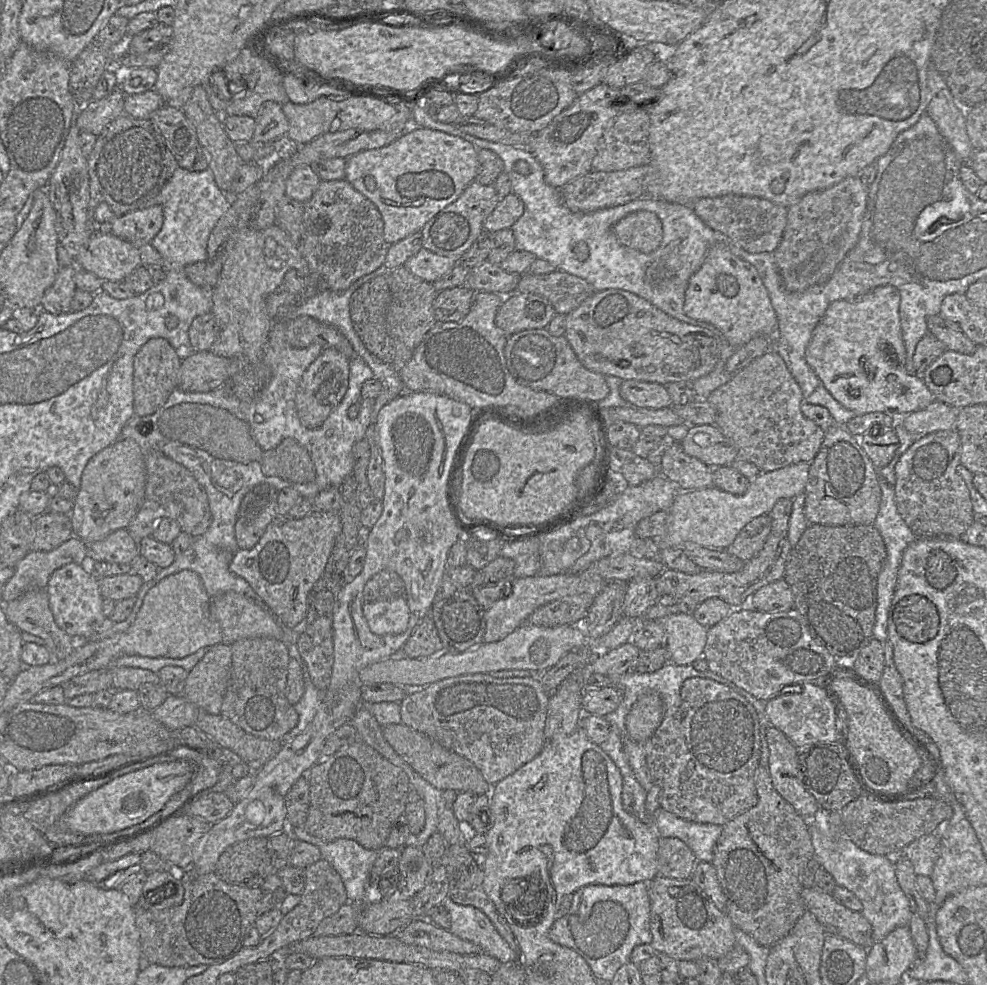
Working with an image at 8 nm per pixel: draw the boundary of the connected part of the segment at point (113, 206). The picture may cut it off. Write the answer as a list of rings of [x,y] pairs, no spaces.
[[[124,113],[116,118],[97,137],[87,157],[90,233],[111,232],[113,223],[100,223],[94,218],[95,208],[100,203],[106,202],[116,217],[142,209],[142,204],[159,193],[178,167],[177,159],[149,119],[136,119]]]

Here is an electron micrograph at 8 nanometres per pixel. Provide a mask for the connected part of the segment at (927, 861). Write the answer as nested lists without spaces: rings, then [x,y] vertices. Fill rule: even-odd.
[[[934,834],[922,836],[898,854],[910,860],[916,875],[930,877],[939,854],[939,838]]]

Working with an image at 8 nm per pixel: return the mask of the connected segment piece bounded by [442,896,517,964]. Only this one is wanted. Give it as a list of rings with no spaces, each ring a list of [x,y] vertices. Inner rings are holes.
[[[449,896],[442,905],[450,914],[449,931],[453,935],[476,944],[483,954],[497,959],[502,964],[516,961],[516,952],[498,933],[485,913],[470,905],[457,904]]]

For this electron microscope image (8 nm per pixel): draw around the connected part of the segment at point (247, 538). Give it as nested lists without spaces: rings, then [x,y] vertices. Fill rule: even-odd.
[[[267,483],[254,486],[243,497],[235,521],[239,549],[253,548],[271,521],[278,516],[279,491]]]

